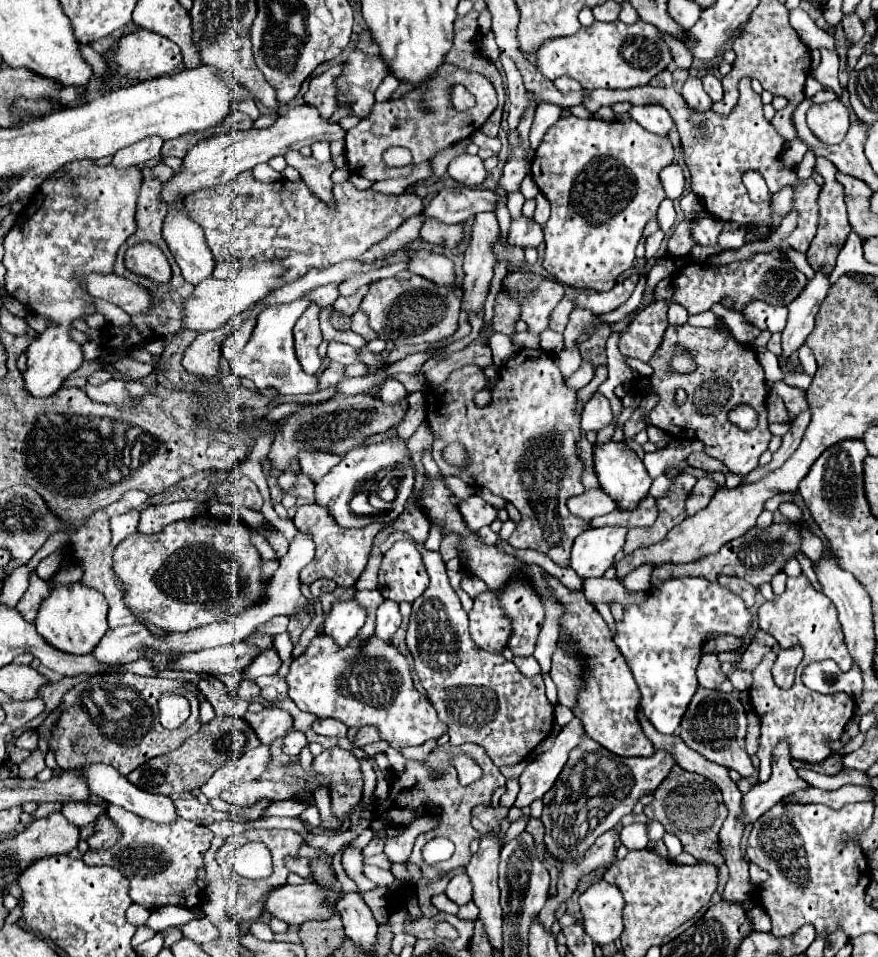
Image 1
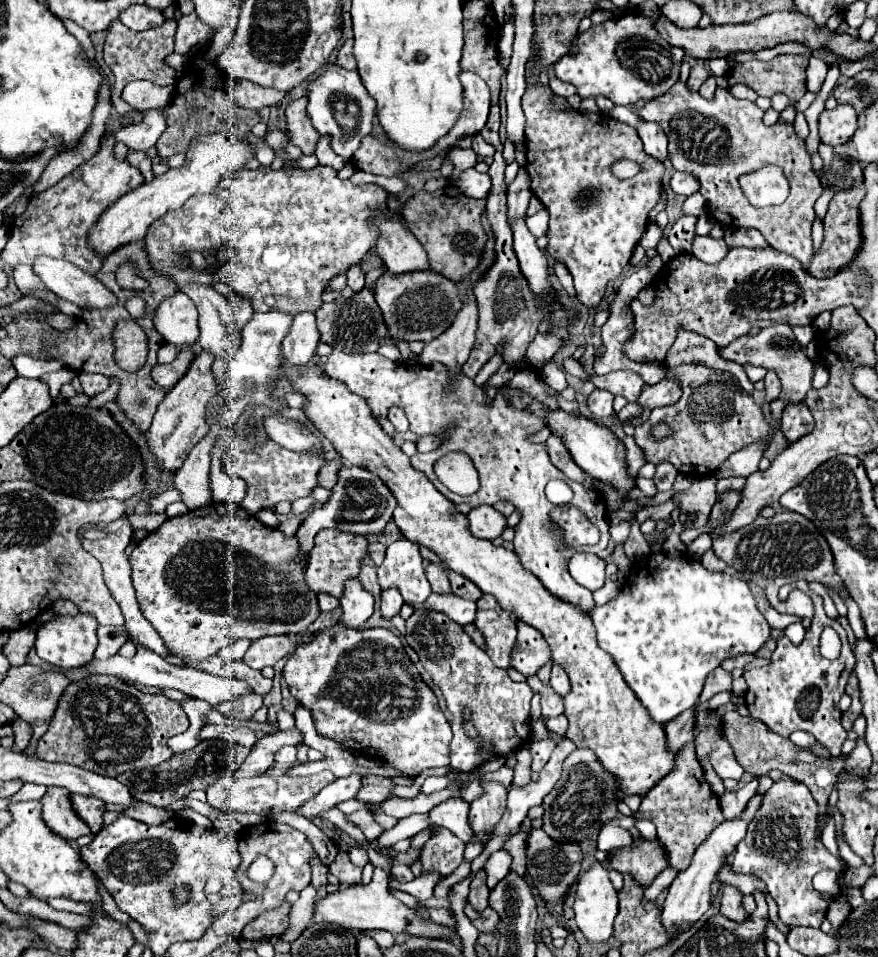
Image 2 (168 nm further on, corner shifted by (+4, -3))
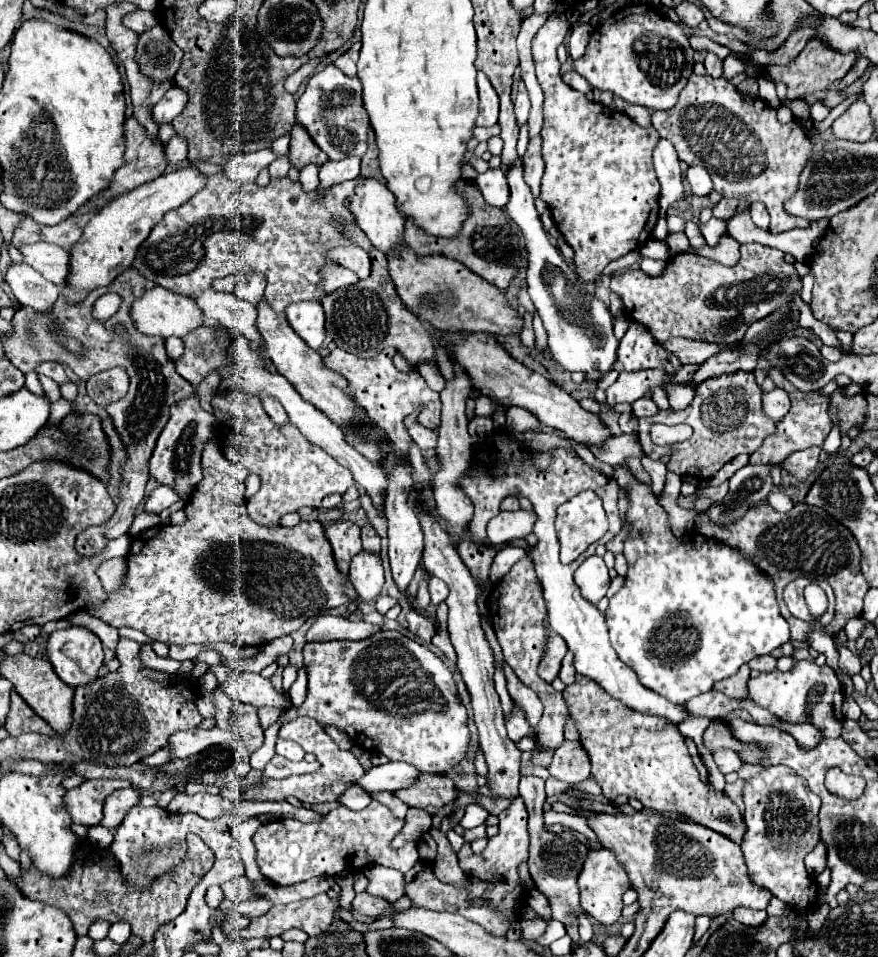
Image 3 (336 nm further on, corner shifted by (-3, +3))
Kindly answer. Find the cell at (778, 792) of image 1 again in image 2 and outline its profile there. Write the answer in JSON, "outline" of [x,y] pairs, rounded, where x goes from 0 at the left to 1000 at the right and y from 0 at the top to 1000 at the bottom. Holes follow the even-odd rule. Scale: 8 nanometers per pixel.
{"outline":[[[860,830],[849,846],[837,855],[837,857],[823,857],[814,869],[810,869],[810,874],[805,874],[805,878],[792,888],[792,894],[787,899],[787,905],[780,911],[773,911],[771,917],[767,920],[767,924],[762,926],[762,936],[755,945],[755,966],[760,970],[762,976],[767,976],[767,980],[771,978],[771,974],[782,972],[789,963],[794,963],[810,947],[810,928],[812,928],[812,920],[817,909],[823,905],[823,899],[839,886],[842,878],[846,878],[849,869],[851,869],[851,861],[855,859],[855,853],[860,853],[860,848],[864,846],[864,840],[869,838],[871,830]]]}

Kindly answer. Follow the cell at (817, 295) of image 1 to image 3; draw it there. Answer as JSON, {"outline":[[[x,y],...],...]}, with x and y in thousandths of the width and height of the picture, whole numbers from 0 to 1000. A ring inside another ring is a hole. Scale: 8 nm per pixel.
{"outline":[[[882,405],[879,410],[872,410],[868,416],[868,428],[875,437],[882,441],[888,441],[897,428],[900,428],[900,416],[891,405]]]}

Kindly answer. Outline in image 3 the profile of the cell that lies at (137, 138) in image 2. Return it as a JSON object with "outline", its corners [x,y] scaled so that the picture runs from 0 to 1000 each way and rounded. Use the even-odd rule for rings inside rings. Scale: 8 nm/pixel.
{"outline":[[[196,90],[185,102],[182,107],[175,111],[173,119],[175,119],[175,125],[178,127],[196,127],[212,111],[214,107],[214,98],[203,92],[203,90]]]}

